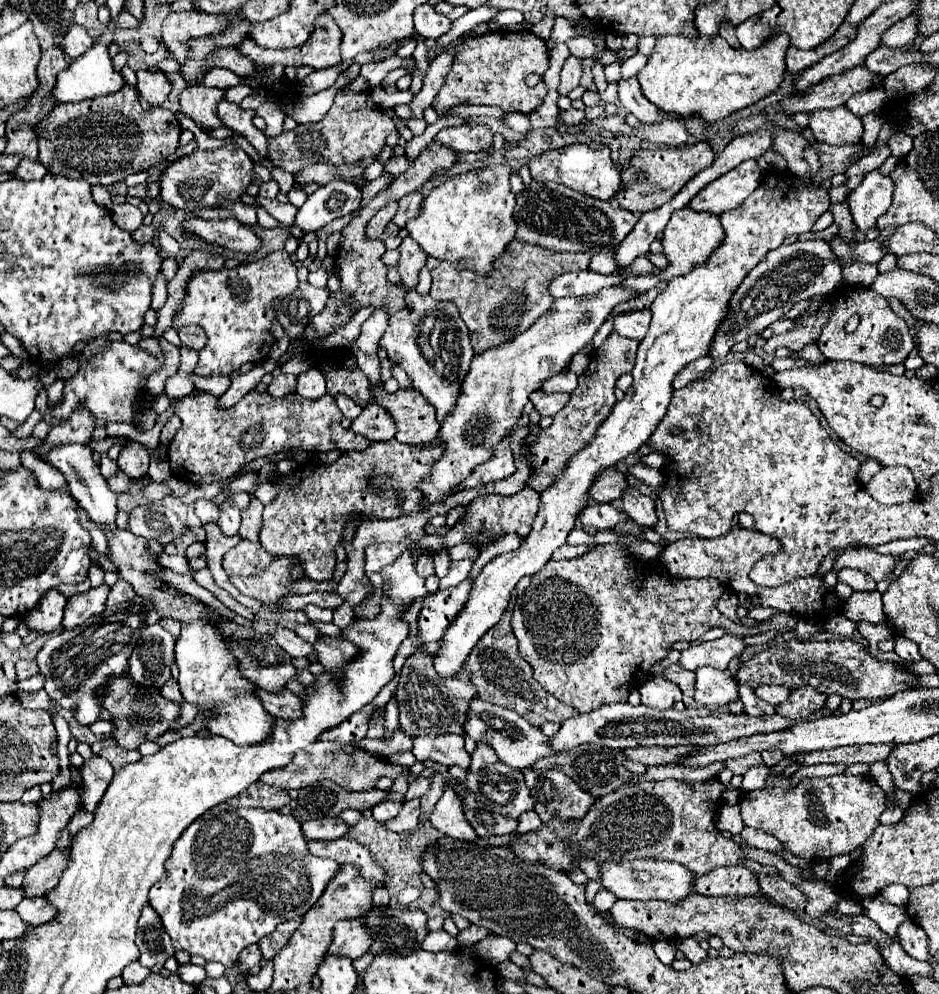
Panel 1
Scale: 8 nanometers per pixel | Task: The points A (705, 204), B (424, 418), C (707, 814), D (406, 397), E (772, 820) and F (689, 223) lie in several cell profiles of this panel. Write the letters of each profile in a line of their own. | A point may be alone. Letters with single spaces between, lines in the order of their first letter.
A
B D
C
E
F

